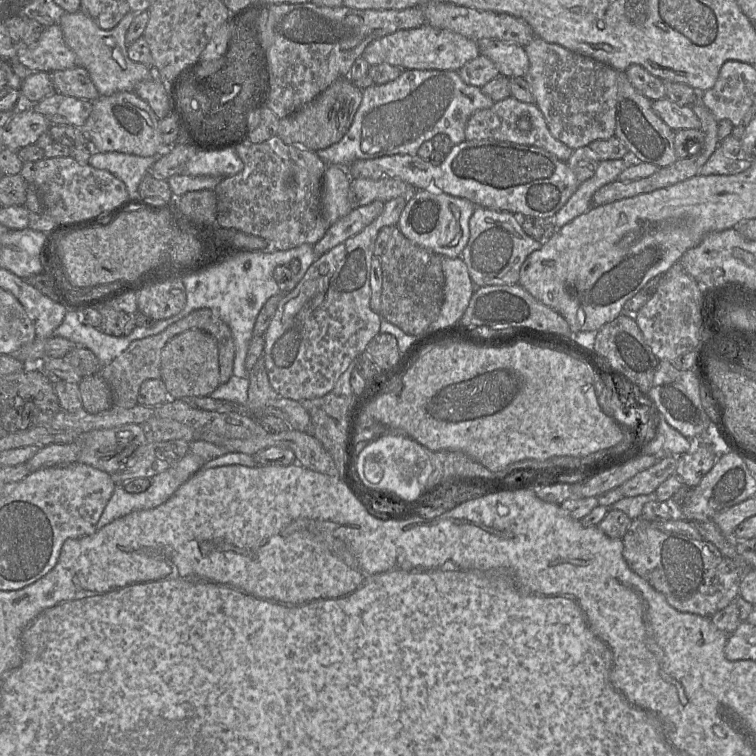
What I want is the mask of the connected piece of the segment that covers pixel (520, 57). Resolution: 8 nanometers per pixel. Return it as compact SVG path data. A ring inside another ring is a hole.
M480 40L479 54L489 58L500 74L511 77L523 77L529 70L529 59L524 47L500 40Z

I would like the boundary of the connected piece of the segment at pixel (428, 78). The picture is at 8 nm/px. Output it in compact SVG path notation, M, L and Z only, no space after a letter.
M403 70L394 81L382 85L372 85L363 90L361 104L353 122L337 143L315 151L327 164L347 167L356 160L374 159L389 155L417 155L418 149L425 141L437 134L447 135L454 145L464 142L465 127L468 119L482 109L490 108L495 102L481 88L466 84L458 71L452 70Z

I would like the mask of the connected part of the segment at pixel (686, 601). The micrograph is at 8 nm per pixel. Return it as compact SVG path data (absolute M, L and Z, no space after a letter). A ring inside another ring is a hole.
M640 517L631 521L622 541L623 557L630 569L663 594L679 612L711 617L739 596L739 585L747 570L704 539L663 532Z

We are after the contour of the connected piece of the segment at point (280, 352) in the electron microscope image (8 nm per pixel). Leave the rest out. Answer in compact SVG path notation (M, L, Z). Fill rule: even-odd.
M397 197L395 199L385 202L384 209L382 213L368 226L366 226L358 234L348 238L343 243L332 248L328 252L324 253L322 256L317 258L317 260L309 267L307 272L297 286L286 294L278 304L277 310L273 319L271 320L268 329L266 330L263 338L265 341L263 357L265 360L265 368L268 375L269 382L272 388L278 393L281 397L288 398L295 401L301 401L306 399L314 399L324 396L332 392L337 380L348 368L349 364L360 354L362 354L367 344L380 333L380 325L382 317L379 313L375 313L370 308L370 297L371 297L371 288L370 288L370 268L371 262L374 257L373 250L376 238L379 231L385 226L396 226L399 221L400 215L404 210L409 199L404 197Z

